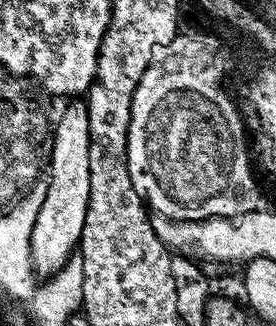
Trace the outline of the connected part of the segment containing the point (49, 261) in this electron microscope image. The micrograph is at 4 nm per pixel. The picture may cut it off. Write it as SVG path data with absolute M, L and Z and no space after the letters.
M76 98L71 102L65 103L68 104L64 108L64 113L60 116L60 121L55 121L54 124L54 135L50 140L50 164L52 160L52 169L47 169L46 183L48 189L46 190L46 198L42 198L42 210L38 210L38 218L34 218L34 230L30 234L30 254L32 255L32 270L37 277L47 278L52 276L56 272L60 271L61 266L64 264L64 261L68 259L69 256L73 255L74 249L80 243L80 235L82 234L82 226L86 222L86 210L88 209L88 203L90 202L90 126L88 125L88 106L83 99Z

